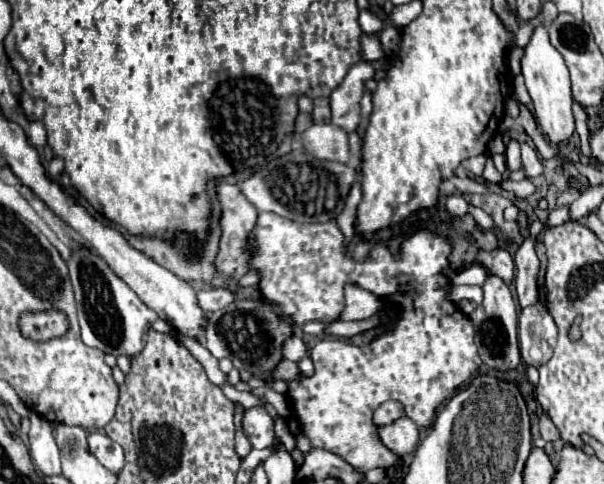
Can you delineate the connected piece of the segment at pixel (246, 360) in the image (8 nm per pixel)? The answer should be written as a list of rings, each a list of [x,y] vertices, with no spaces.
[[[244,299],[244,301],[234,301],[210,315],[210,321],[206,325],[204,345],[216,359],[230,357],[236,369],[248,369],[254,373],[254,377],[270,381],[270,371],[280,363],[282,341],[288,335],[292,335],[290,325],[284,323],[280,315],[274,313],[272,305],[268,305],[266,301]]]

